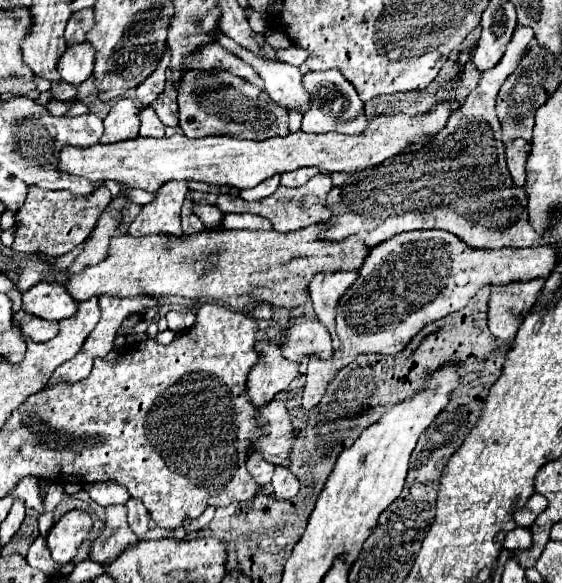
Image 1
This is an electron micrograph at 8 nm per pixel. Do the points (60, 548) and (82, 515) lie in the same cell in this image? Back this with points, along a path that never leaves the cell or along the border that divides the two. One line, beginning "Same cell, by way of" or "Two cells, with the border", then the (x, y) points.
Same cell, by way of (70, 529)

